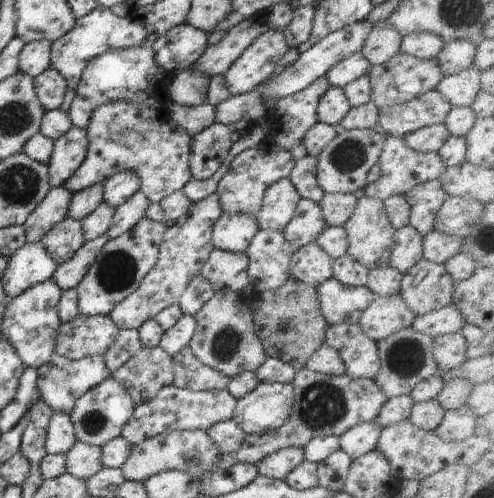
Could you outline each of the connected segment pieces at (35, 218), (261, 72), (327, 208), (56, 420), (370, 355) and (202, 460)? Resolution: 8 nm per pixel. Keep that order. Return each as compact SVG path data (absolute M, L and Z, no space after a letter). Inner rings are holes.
M51 187L46 198L32 211L22 225L26 233L26 243L36 244L43 240L44 235L59 222L62 222L70 206L70 192L66 188Z
M266 31L242 52L224 74L231 96L246 94L276 71L276 64L286 56L289 46L283 32Z
M324 193L318 206L328 227L342 227L352 216L357 202L354 193Z
M52 411L45 438L45 451L48 454L66 454L76 441L70 415Z
M358 323L327 325L324 343L340 355L352 378L374 381L378 376L381 364L377 342L364 334Z
M183 430L169 432L152 438L147 438L132 447L128 460L121 466L126 481L144 482L147 478L159 472L178 470L186 472L192 478L202 478L211 473L220 460L218 447L205 430Z

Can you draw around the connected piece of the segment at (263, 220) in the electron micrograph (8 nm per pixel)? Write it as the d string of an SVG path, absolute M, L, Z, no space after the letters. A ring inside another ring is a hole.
M290 179L280 180L268 187L264 195L262 208L256 216L260 229L283 230L292 220L301 196Z

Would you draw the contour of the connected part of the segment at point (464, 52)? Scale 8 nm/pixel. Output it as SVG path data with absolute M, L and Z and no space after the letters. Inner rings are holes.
M454 40L442 47L437 56L444 76L455 75L466 70L474 62L477 45L465 40Z

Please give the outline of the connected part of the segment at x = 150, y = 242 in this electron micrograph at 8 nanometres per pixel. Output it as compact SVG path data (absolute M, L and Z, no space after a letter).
M148 216L140 218L132 230L120 234L104 245L96 254L94 264L90 266L88 274L75 288L77 290L78 310L85 317L108 316L114 306L118 306L129 294L140 286L142 278L152 270L158 262L159 250L163 241L163 234L167 226L156 222Z

